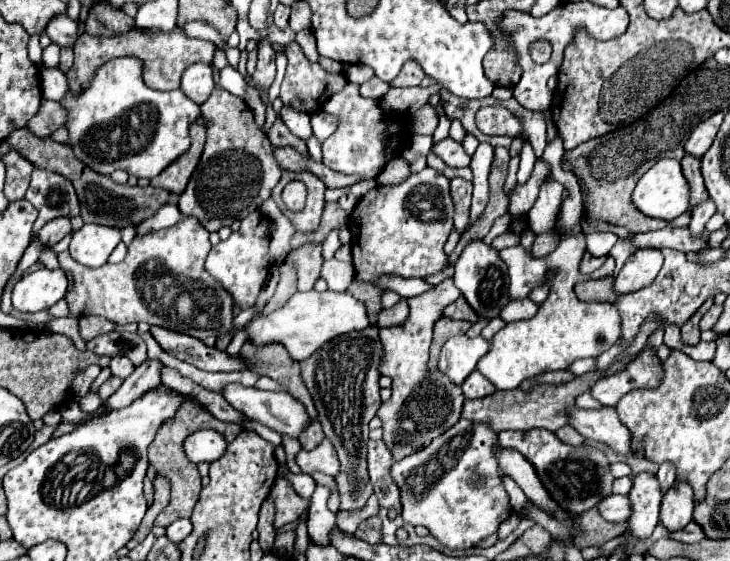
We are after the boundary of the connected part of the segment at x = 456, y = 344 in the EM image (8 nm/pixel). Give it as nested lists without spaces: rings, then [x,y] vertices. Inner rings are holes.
[[[458,335],[452,337],[440,353],[440,361],[438,361],[438,369],[452,379],[452,383],[462,385],[462,381],[476,369],[478,359],[488,353],[490,343],[482,337],[466,337],[466,335]]]

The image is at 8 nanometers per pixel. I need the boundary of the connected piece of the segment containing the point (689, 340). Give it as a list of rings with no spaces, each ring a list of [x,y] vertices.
[[[708,299],[684,325],[682,325],[682,343],[684,345],[698,345],[700,343],[700,329],[698,329],[698,321],[700,317],[710,309],[712,299]]]

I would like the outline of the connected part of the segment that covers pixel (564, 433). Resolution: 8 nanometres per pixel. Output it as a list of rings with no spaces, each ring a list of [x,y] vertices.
[[[570,425],[560,427],[560,429],[556,431],[556,435],[558,435],[558,439],[564,441],[566,445],[582,445],[582,443],[584,443],[584,437],[582,437],[580,433],[576,433],[576,429],[572,429]]]

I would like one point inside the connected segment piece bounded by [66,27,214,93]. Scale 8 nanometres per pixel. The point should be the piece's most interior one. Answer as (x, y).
(165, 55)

